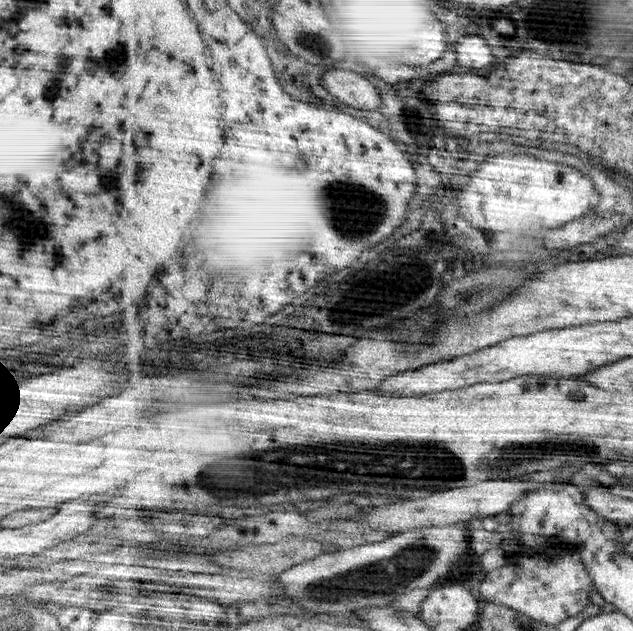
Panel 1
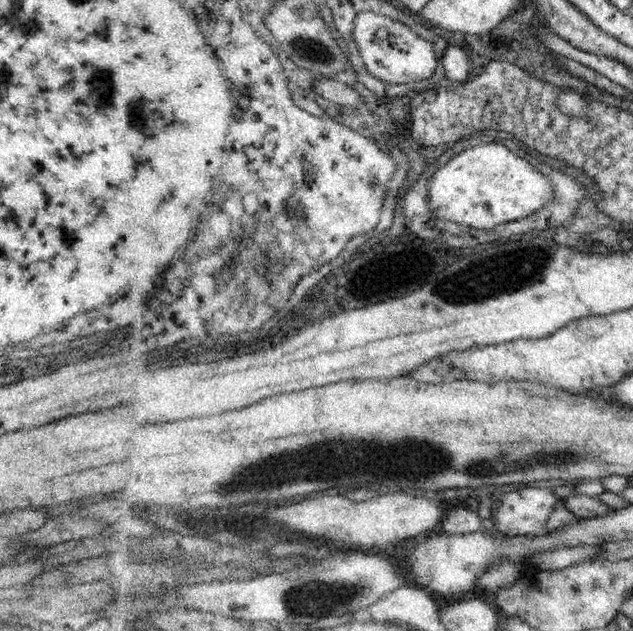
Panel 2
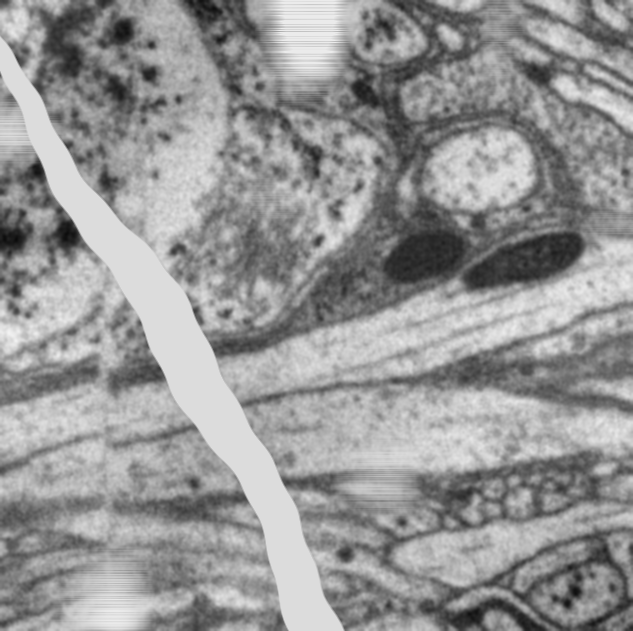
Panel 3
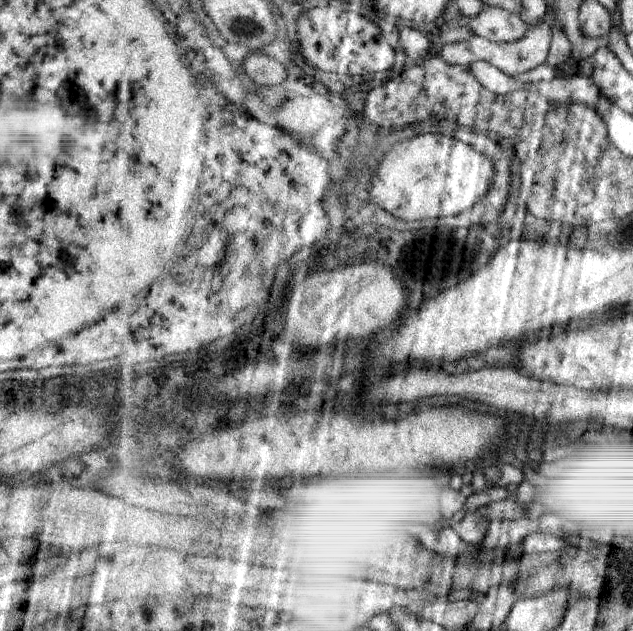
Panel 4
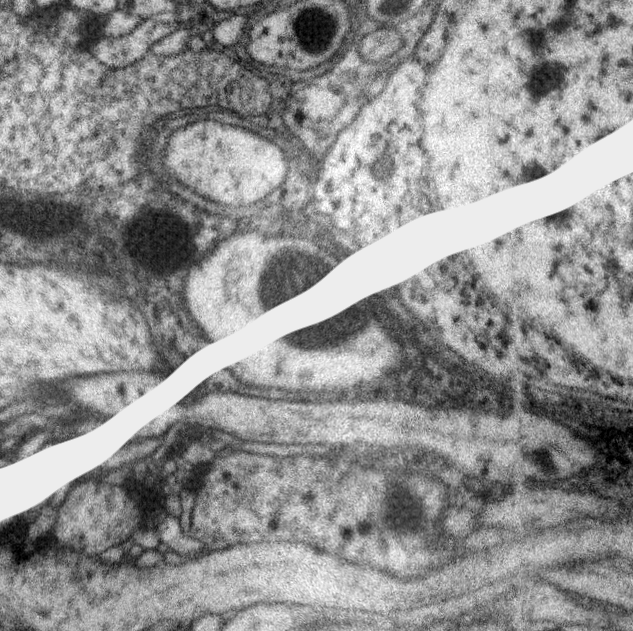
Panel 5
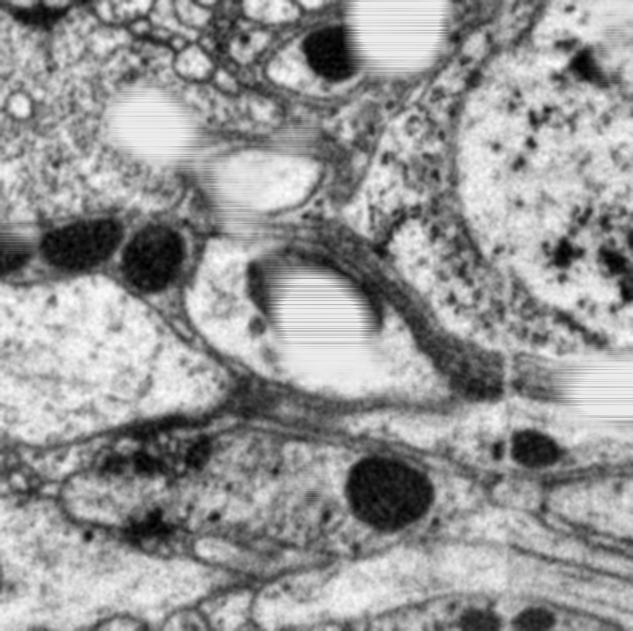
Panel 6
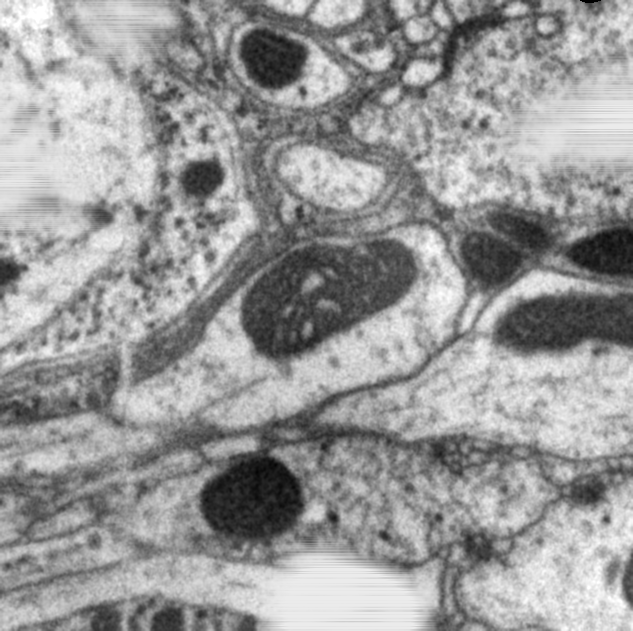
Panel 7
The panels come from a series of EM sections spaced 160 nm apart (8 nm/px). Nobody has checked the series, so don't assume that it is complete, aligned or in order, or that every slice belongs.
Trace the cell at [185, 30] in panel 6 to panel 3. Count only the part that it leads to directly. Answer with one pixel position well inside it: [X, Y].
[560, 37]

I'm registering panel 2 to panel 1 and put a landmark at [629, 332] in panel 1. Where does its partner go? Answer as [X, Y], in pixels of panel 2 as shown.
[632, 334]

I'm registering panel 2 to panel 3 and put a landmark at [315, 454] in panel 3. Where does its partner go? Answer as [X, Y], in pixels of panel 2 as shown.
[305, 462]

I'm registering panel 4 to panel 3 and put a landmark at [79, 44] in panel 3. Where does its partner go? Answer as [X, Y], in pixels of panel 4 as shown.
[71, 48]

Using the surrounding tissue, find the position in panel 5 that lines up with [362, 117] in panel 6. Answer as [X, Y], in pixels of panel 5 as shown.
[351, 100]

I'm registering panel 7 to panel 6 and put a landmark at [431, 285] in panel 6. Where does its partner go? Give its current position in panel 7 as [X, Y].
[201, 285]

